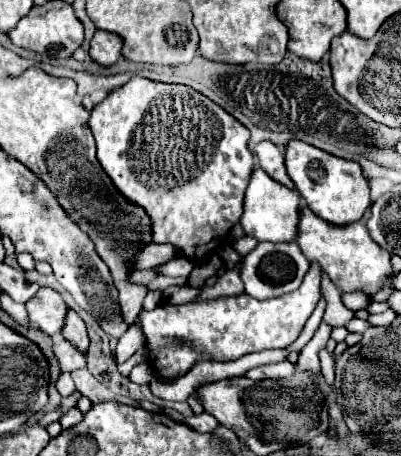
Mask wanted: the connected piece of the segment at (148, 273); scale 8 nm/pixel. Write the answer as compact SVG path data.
M154 267L148 270L135 271L130 275L129 280L133 283L146 286L153 278L159 276L156 270L157 268Z

